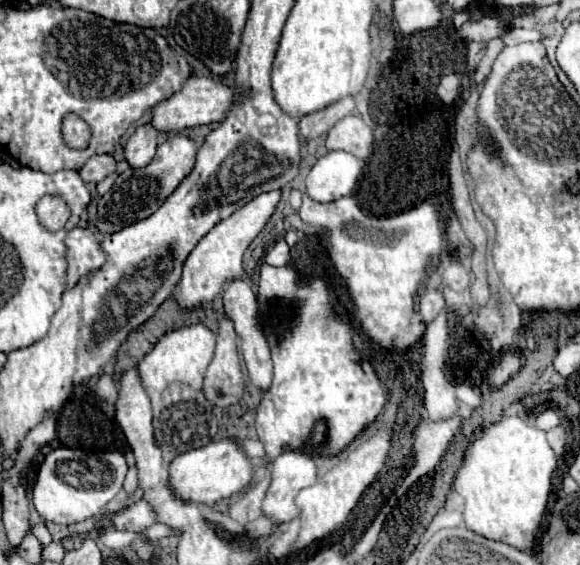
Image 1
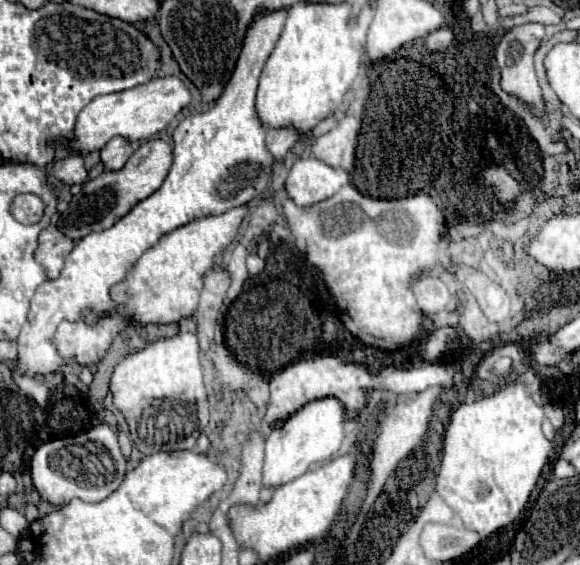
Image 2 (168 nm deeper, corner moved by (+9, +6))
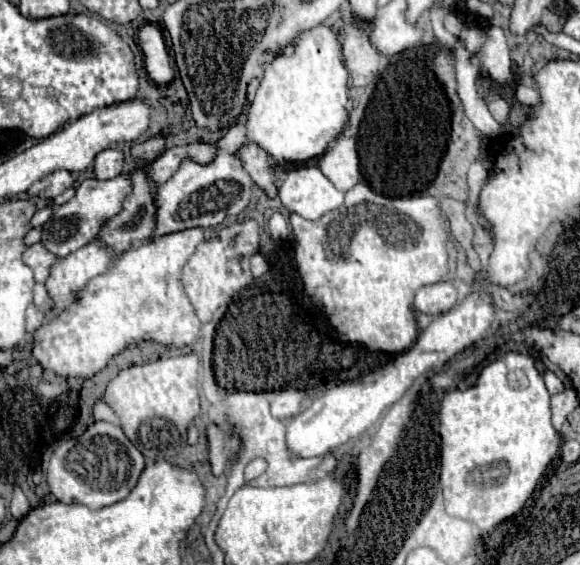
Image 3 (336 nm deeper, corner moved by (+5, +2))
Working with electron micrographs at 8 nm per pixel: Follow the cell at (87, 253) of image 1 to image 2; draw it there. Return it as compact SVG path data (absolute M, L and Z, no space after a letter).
M48 225L40 233L40 247L36 251L36 259L42 263L48 279L56 279L62 271L66 255L74 247L74 239L66 237L56 225Z

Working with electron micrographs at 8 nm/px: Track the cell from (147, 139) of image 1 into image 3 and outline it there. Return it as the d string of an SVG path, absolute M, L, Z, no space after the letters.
M104 149L102 153L98 153L94 161L96 179L114 179L116 175L120 175L122 165L124 165L124 155L118 149Z

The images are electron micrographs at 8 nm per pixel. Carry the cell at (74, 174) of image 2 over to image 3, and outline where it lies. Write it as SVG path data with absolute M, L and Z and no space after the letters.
M54 171L54 173L50 173L46 179L36 181L36 183L28 189L28 197L40 197L40 199L50 197L50 199L54 199L54 197L58 197L64 189L68 189L68 187L72 187L72 185L74 185L74 177L72 177L70 171Z

